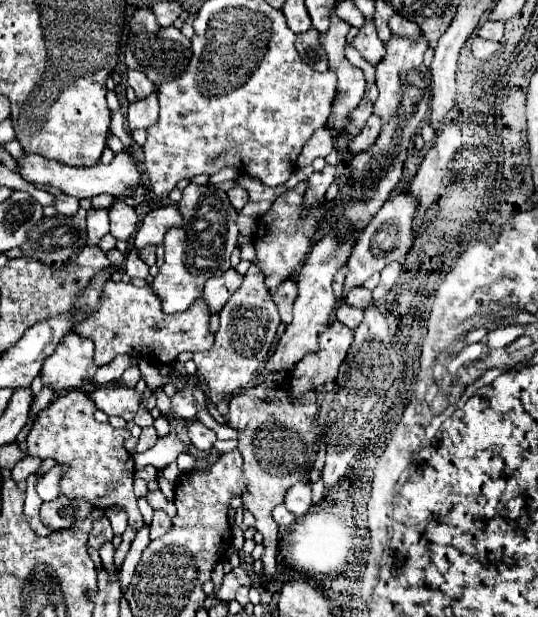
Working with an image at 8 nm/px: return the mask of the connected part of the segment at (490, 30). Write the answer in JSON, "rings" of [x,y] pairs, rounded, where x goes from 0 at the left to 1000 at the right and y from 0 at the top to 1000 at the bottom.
{"rings":[[[903,32],[888,44],[887,57],[905,65],[929,66],[933,58],[937,58],[937,47],[939,42],[935,36]]]}

